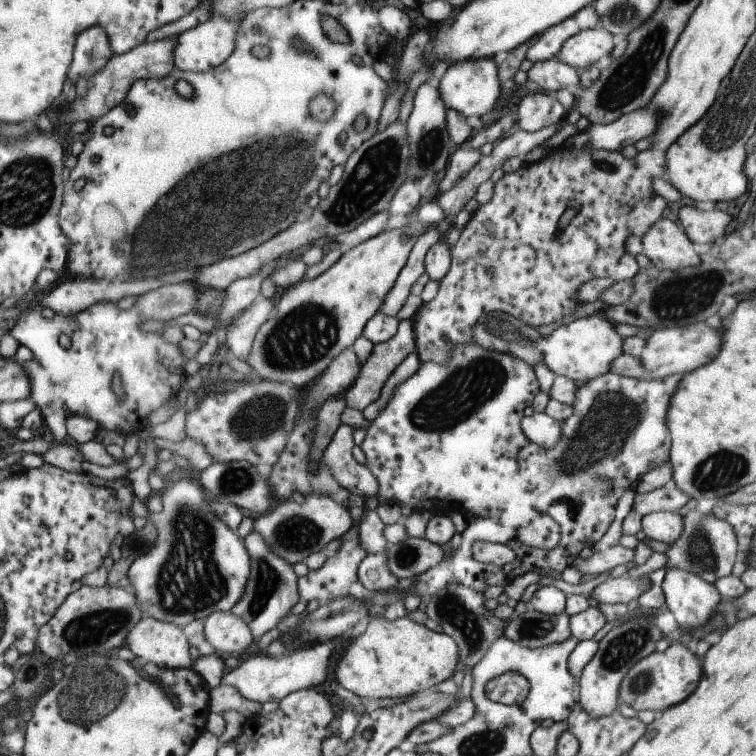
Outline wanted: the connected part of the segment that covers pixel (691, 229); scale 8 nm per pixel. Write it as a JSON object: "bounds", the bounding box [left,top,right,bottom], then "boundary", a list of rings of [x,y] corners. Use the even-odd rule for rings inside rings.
{"bounds":[679,205,732,249],"boundary":[[[684,205],[680,208],[679,219],[686,236],[700,249],[709,247],[722,238],[732,221],[728,214],[719,209],[700,211],[695,205]]]}

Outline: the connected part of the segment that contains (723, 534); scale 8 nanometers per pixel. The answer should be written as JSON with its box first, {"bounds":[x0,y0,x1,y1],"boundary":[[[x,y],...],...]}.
{"bounds":[666,510,738,584],"boundary":[[[690,510],[684,518],[684,530],[680,538],[673,542],[666,553],[666,567],[688,570],[700,578],[704,578],[710,584],[718,578],[732,574],[732,567],[738,556],[738,541],[735,530],[726,522],[710,513],[702,513],[698,510]]]}

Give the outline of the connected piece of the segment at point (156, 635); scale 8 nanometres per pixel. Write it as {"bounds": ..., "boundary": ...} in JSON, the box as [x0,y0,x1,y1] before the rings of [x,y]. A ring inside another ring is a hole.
{"bounds":[125,616,194,669],"boundary":[[[146,616],[128,632],[125,645],[132,650],[138,661],[160,668],[190,669],[193,666],[194,657],[190,655],[190,644],[184,633],[184,627],[170,624],[170,622],[162,622],[154,620],[150,616]]]}

